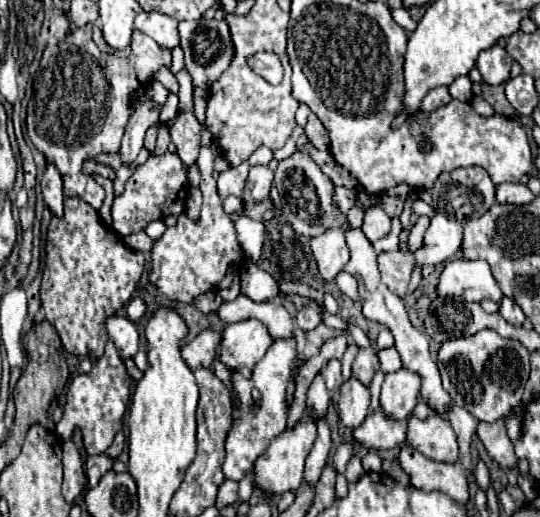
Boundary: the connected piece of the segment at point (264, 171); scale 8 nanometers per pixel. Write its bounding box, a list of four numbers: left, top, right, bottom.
[243,166,275,202]

